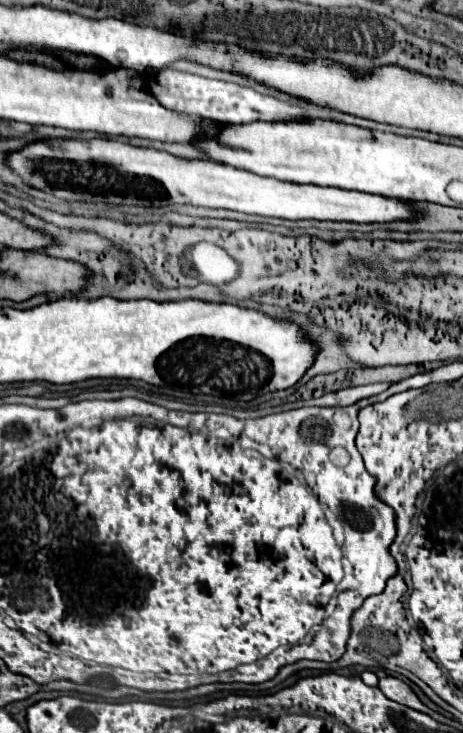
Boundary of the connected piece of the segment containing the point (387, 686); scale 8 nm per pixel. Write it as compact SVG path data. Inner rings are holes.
M384 677L384 679L380 679L378 689L380 689L390 701L402 703L402 705L406 705L406 707L410 707L410 709L420 711L420 713L428 713L428 715L432 713L432 709L428 709L428 707L414 695L414 691L412 691L404 681L400 681L400 679L396 679L396 677Z

